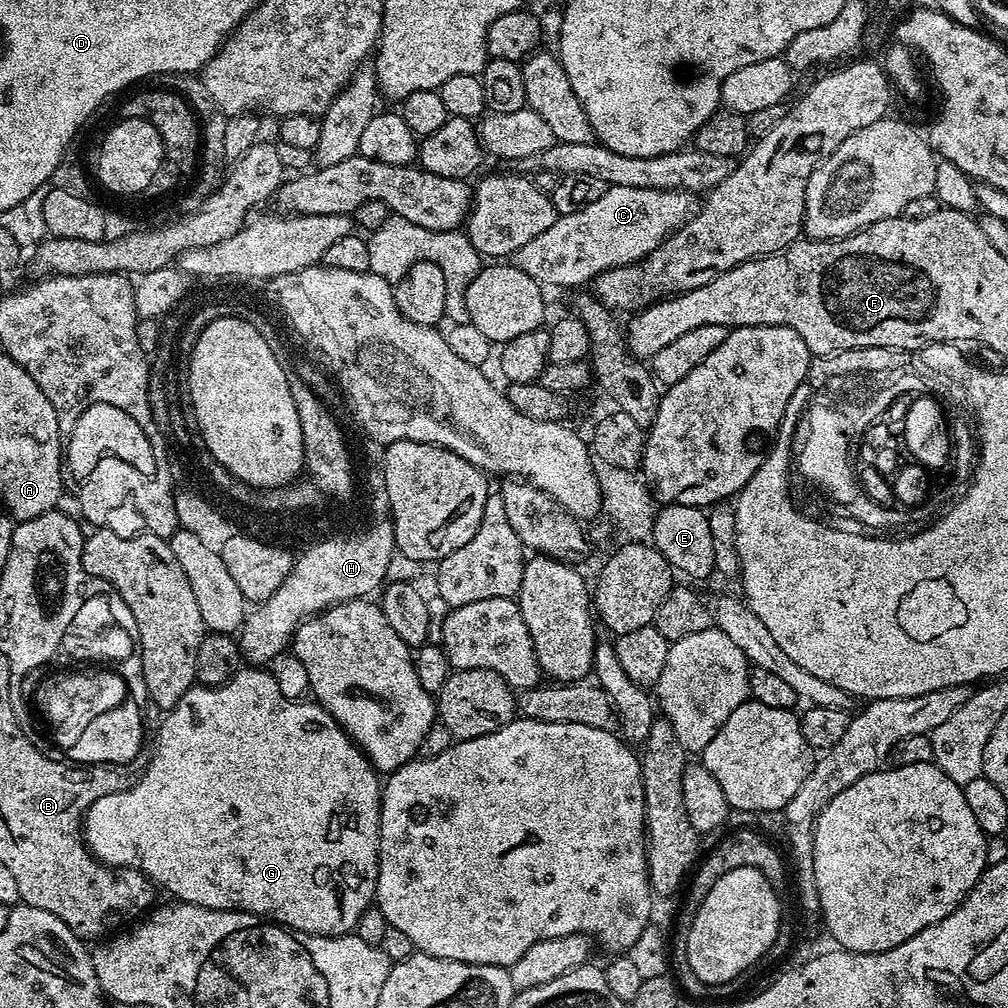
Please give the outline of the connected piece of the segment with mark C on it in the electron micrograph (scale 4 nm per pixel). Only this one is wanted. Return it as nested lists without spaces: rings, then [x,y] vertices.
[[[611,185],[590,206],[582,206],[576,212],[565,212],[557,215],[554,226],[538,234],[531,242],[526,242],[517,252],[512,253],[510,263],[522,274],[530,274],[541,286],[553,284],[556,288],[576,288],[579,284],[593,281],[610,268],[635,264],[643,261],[645,256],[663,244],[677,228],[688,223],[689,216],[696,211],[698,200],[693,193],[680,190],[662,190],[661,188],[639,188],[638,186]]]

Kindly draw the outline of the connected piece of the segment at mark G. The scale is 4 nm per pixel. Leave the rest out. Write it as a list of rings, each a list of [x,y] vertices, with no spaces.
[[[260,666],[241,667],[225,684],[193,686],[161,722],[152,761],[141,774],[140,781],[133,788],[128,786],[98,798],[98,802],[88,808],[83,829],[84,843],[88,845],[89,852],[105,866],[139,868],[153,885],[173,892],[175,899],[185,904],[221,908],[224,912],[251,912],[253,916],[263,916],[266,920],[283,924],[285,928],[311,936],[349,935],[376,899],[376,879],[380,869],[382,780],[368,757],[345,734],[342,725],[319,702],[311,703],[303,704],[300,700],[284,696],[279,682]]]

